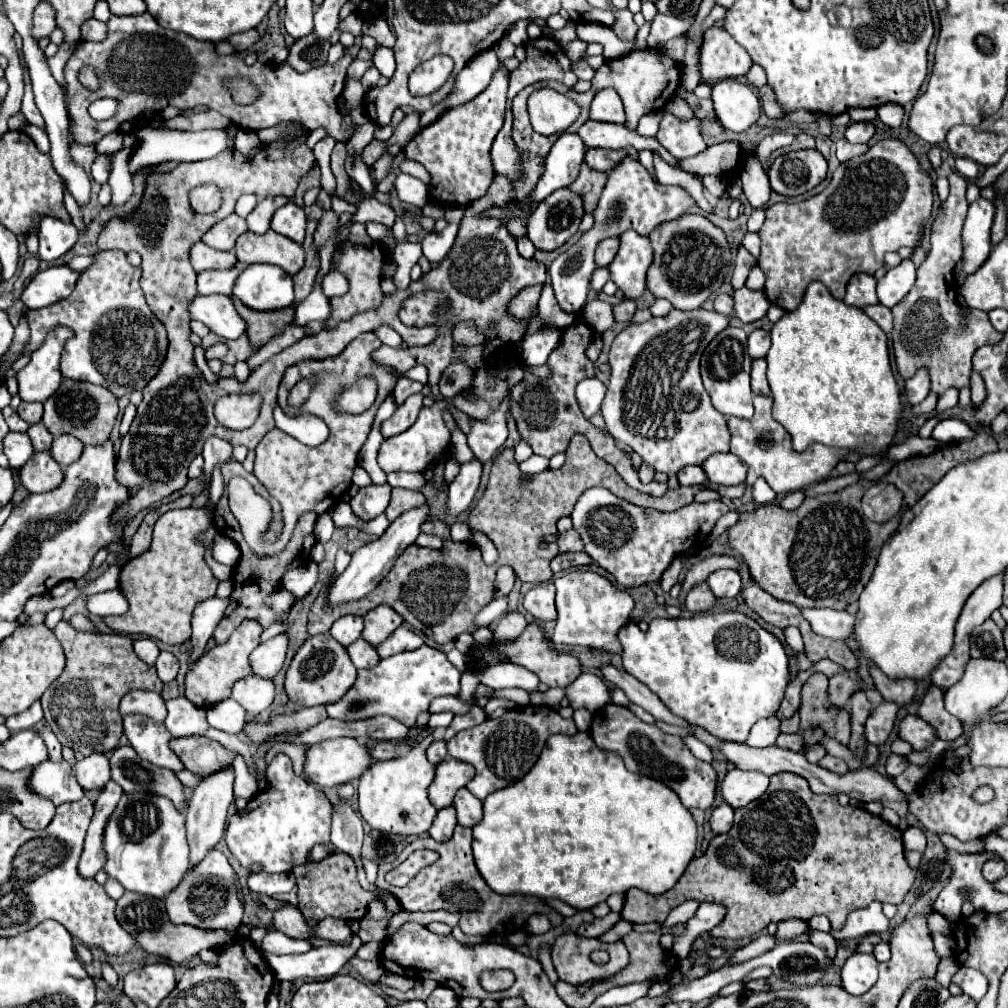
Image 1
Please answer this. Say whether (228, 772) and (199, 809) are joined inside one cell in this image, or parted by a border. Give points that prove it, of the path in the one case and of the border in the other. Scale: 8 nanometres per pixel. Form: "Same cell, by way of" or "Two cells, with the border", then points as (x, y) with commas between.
Same cell, by way of (213, 792)

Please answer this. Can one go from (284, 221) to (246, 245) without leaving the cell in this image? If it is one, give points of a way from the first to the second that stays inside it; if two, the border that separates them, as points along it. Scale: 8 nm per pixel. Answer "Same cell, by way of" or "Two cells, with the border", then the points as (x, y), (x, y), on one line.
Two cells, with the border (271, 228), (274, 231), (276, 231), (277, 234), (284, 235), (285, 238), (292, 239), (293, 242), (302, 244)

